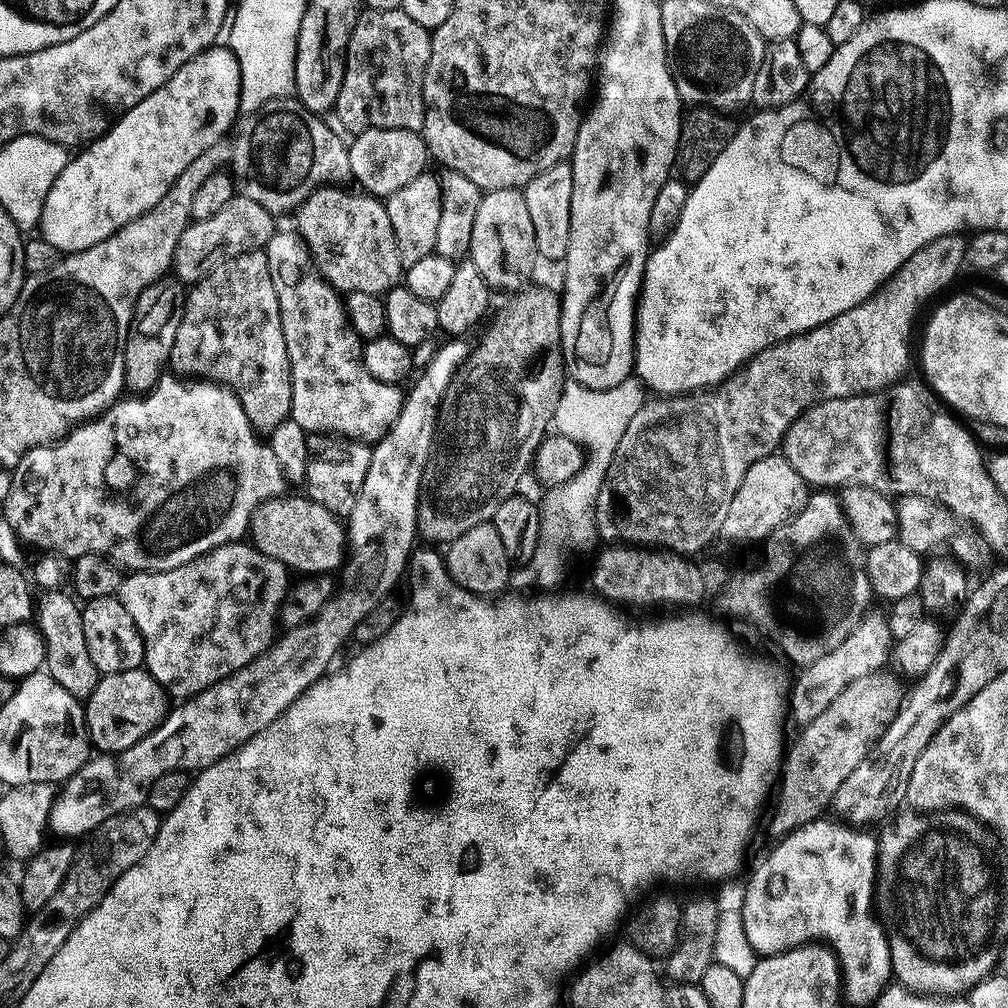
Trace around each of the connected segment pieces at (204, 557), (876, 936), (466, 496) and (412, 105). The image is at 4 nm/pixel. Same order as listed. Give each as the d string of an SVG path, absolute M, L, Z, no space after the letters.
M233 542L223 544L214 550L210 550L206 554L202 554L198 558L194 558L190 562L186 562L182 566L174 566L174 570L162 570L161 572L128 572L120 581L118 595L122 606L126 606L130 618L134 618L134 626L138 626L138 630L142 634L142 642L144 643L144 663L143 667L147 669L154 679L157 680L167 692L169 697L180 696L176 698L187 698L197 696L202 690L206 690L210 686L214 686L218 681L224 680L230 674L234 674L238 670L242 670L250 662L254 662L264 653L267 648L271 648L277 639L278 620L280 608L284 604L284 599L290 587L290 569L279 561L278 558L268 557L248 542Z
M821 818L812 820L809 824L798 826L788 836L783 837L768 852L768 857L753 870L748 876L748 885L744 888L744 901L738 904L738 909L742 918L746 938L749 939L750 946L755 953L760 956L772 956L776 952L785 952L791 948L797 948L800 944L811 944L819 942L832 949L836 954L836 961L840 965L840 975L842 977L842 994L844 998L856 1005L868 1007L876 1000L878 995L889 983L892 973L892 953L890 949L889 937L885 936L880 924L876 921L876 916L872 913L874 909L874 873L876 871L876 836L866 831L863 827L853 826L847 822L841 822L839 819Z
M524 286L511 299L496 317L491 317L492 325L481 334L480 341L471 345L440 406L436 449L424 468L416 515L419 539L432 546L447 546L458 534L466 534L470 526L489 523L502 502L517 495L520 475L533 463L533 455L553 423L566 379L564 351L560 348L561 297L543 286Z
M403 7L381 12L361 11L356 20L354 30L350 34L348 52L344 56L344 77L342 86L338 90L338 98L334 111L346 130L352 133L365 132L371 128L385 128L386 130L410 130L423 133L426 110L424 109L424 75L426 66L430 62L432 49L432 32L418 26L410 14L406 14Z

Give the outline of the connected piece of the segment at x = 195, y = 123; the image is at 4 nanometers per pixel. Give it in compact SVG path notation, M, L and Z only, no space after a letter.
M213 46L198 53L194 58L190 58L190 62L183 64L176 73L174 73L167 82L158 90L154 90L154 94L150 94L146 98L142 98L142 102L138 102L138 106L134 106L130 110L126 110L126 114L122 114L111 128L93 140L91 144L81 147L69 159L68 165L62 170L62 174L58 174L58 178L54 178L54 186L50 186L50 194L46 194L46 202L42 206L42 218L38 229L39 235L46 242L50 242L50 246L54 246L61 254L71 254L81 252L90 246L98 246L98 242L102 242L106 238L110 238L110 234L114 234L122 226L126 226L126 222L130 222L134 218L138 218L142 214L146 214L146 210L150 210L162 198L162 194L166 194L166 190L170 190L170 186L178 178L178 174L182 174L182 170L186 170L186 166L190 166L190 162L194 162L194 158L198 158L198 154L202 154L208 148L213 148L216 144L221 143L229 135L230 129L235 125L238 119L239 108L239 92L240 92L240 74L239 63L235 54L232 53L228 46Z

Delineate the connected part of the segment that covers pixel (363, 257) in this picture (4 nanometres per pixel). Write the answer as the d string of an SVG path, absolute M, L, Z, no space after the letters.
M325 186L312 192L295 209L295 231L304 237L321 276L337 291L385 295L401 281L404 272L390 214L383 199L346 189Z

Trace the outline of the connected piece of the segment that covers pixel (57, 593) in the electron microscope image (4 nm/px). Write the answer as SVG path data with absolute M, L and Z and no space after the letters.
M64 590L45 591L41 595L44 596L41 600L39 597L34 620L46 646L46 658L44 659L46 670L58 682L58 686L70 690L72 696L84 702L98 686L102 673L97 670L94 661L90 659L90 650L86 650L86 634L82 634L81 605L71 595L68 597L66 593L67 591Z

